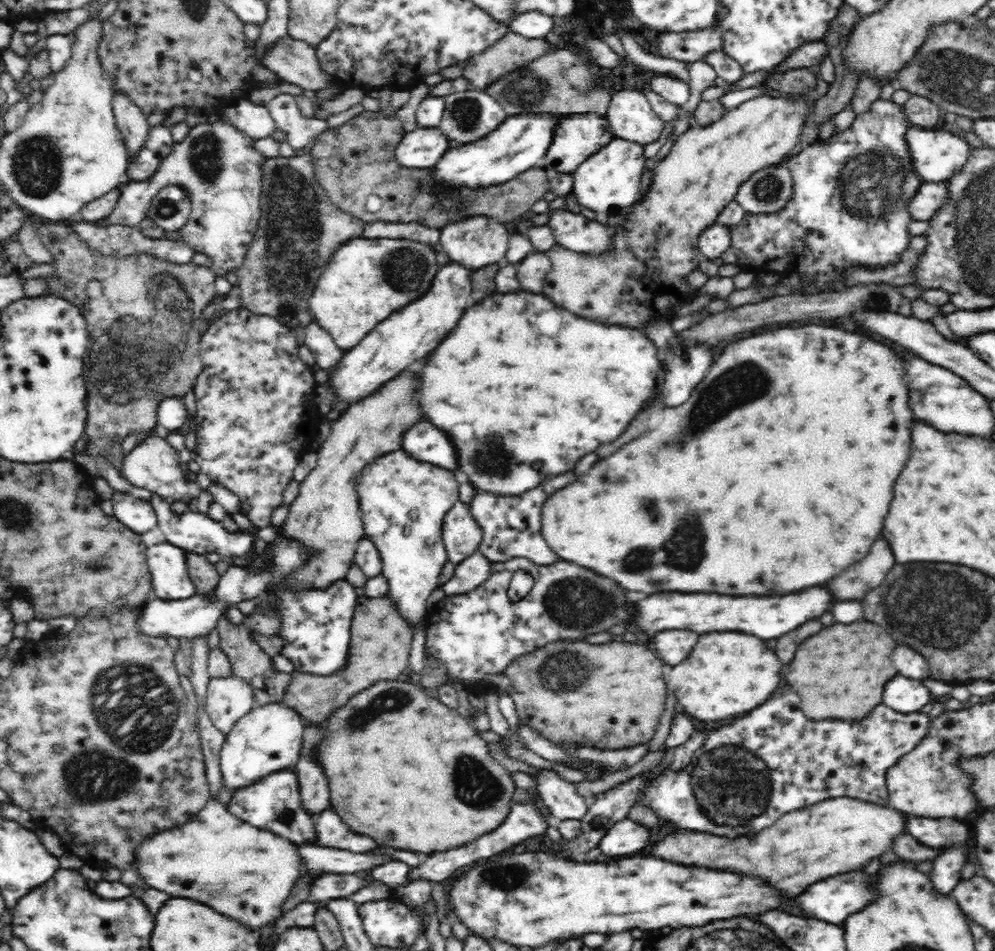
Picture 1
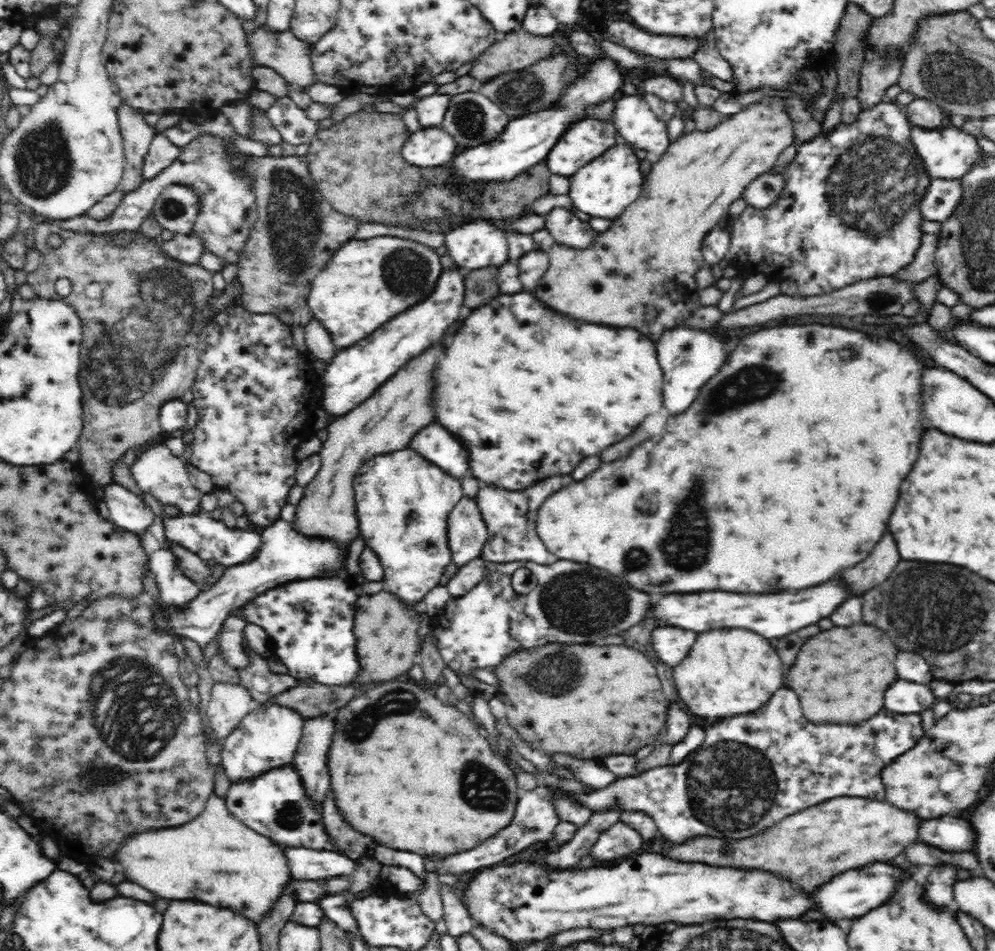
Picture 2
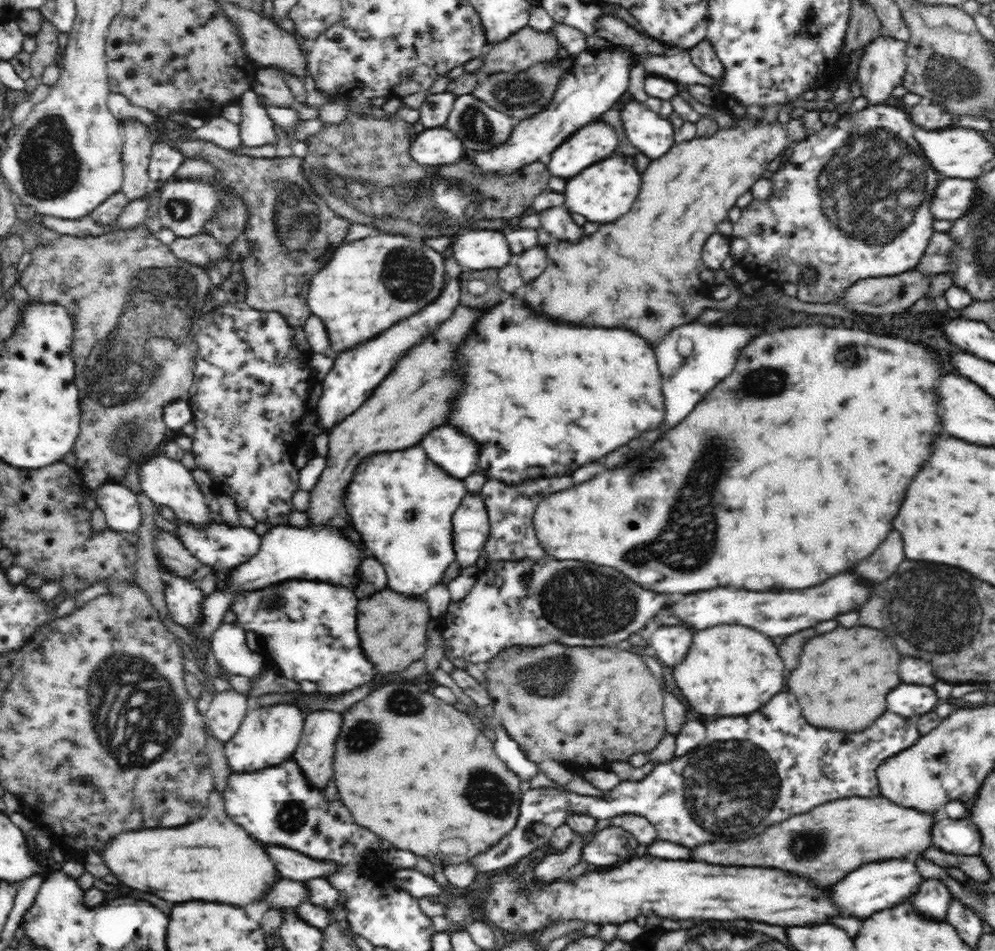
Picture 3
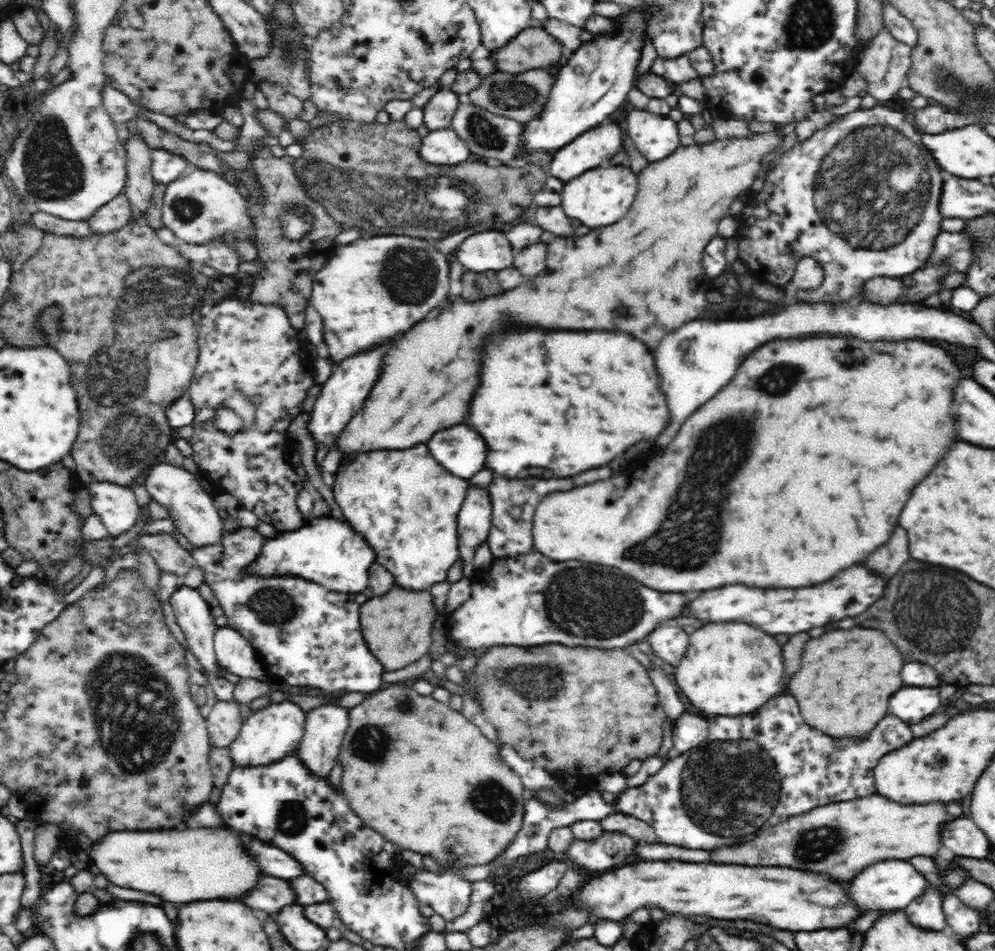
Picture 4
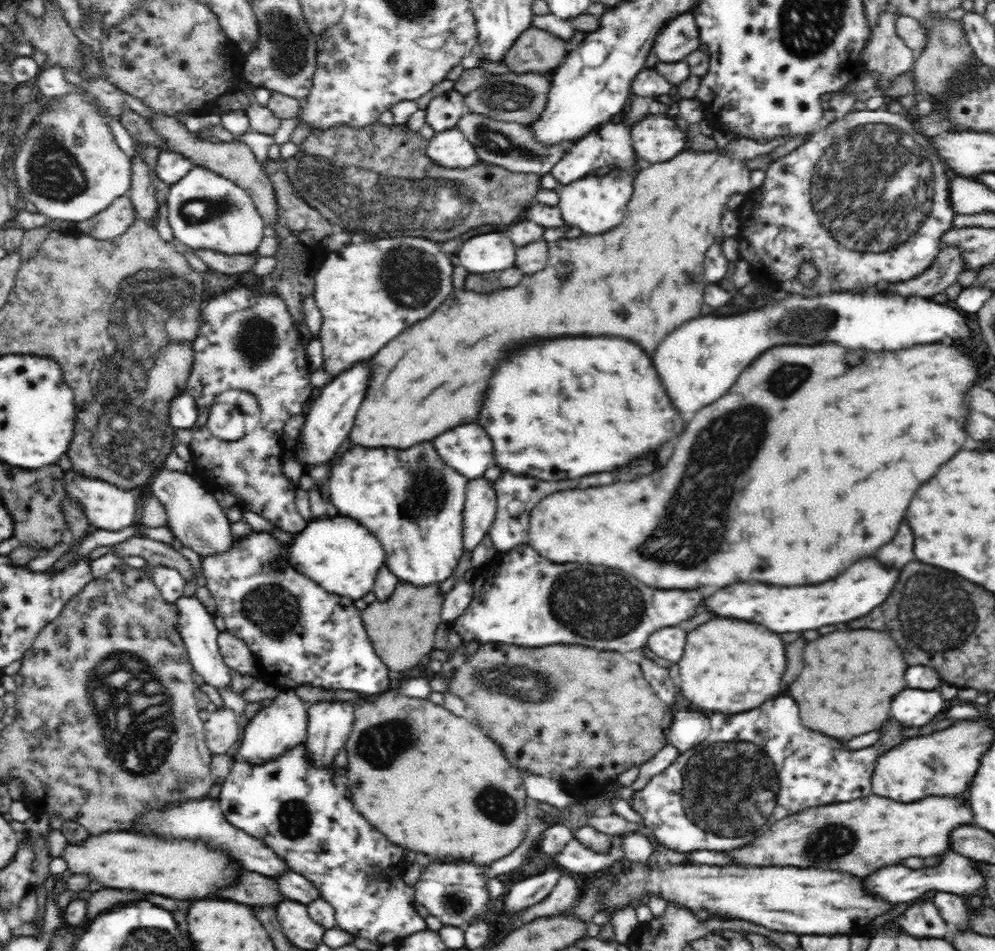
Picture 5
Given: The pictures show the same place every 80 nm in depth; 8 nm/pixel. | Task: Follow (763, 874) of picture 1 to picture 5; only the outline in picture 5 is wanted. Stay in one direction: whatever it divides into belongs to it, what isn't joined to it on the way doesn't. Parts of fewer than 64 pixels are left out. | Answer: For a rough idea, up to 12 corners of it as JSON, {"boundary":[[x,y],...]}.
{"boundary":[[872,794],[782,818],[743,866],[864,878],[942,854],[976,825],[958,798]]}

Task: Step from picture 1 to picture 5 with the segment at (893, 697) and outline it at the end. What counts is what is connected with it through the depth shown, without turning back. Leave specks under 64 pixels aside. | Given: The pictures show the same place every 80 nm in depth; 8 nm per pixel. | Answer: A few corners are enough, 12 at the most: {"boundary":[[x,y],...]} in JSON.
{"boundary":[[902,690],[892,718],[926,726],[948,702],[938,690]]}

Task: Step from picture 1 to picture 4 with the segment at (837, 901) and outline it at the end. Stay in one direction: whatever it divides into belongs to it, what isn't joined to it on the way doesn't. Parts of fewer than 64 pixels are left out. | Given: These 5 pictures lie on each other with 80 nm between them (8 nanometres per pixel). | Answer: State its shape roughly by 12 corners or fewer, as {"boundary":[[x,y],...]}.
{"boundary":[[878,862],[848,886],[864,910],[906,908],[930,888],[910,862]]}

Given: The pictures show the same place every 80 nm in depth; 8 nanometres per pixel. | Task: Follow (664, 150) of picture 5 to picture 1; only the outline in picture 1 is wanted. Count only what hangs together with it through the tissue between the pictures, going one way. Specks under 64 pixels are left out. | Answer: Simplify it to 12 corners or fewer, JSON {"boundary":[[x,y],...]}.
{"boundary":[[637,89],[614,92],[605,116],[615,137],[657,142],[667,126]]}

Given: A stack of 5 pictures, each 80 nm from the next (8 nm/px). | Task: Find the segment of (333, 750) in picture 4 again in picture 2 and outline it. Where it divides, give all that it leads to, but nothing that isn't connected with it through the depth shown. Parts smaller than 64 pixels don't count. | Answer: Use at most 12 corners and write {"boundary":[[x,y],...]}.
{"boundary":[[332,714],[306,718],[292,765],[306,794],[323,802],[330,790],[324,750]]}

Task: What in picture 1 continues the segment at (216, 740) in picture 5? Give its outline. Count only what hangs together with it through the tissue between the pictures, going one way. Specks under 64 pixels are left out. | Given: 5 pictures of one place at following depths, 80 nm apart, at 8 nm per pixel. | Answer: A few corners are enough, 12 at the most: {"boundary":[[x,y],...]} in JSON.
{"boundary":[[238,677],[211,678],[205,702],[227,735],[253,709],[252,686]]}

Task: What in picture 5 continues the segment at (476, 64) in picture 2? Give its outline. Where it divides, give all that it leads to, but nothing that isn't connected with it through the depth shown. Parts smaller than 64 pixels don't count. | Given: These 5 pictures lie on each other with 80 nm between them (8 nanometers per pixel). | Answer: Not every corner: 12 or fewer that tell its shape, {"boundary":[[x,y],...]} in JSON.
{"boundary":[[527,28],[503,62],[514,73],[554,72],[567,41]]}

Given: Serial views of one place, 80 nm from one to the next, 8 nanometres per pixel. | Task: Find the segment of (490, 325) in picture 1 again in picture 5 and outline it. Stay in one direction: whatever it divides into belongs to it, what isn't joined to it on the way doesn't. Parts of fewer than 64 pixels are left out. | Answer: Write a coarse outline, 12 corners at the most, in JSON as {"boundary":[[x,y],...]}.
{"boundary":[[560,338],[498,366],[508,473],[612,472],[684,430],[644,350]]}

